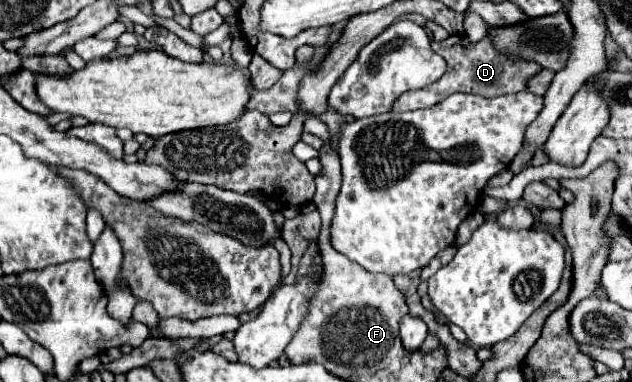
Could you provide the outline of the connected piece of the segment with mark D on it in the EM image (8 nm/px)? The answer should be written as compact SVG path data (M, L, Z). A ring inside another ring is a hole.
M451 35L441 43L433 43L433 51L437 51L443 59L447 59L447 65L449 65L447 73L429 87L399 95L393 103L393 111L425 109L455 91L475 93L481 97L499 97L499 95L519 93L519 91L525 91L527 79L531 79L535 73L541 71L537 63L523 63L523 59L505 59L505 55L499 55L499 51L495 51L491 43L487 43L487 37L481 39L479 43L469 43L465 35Z

